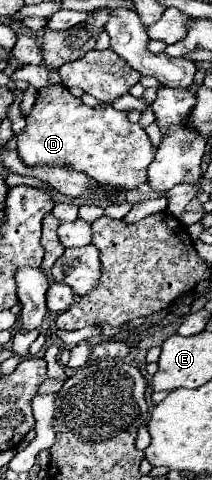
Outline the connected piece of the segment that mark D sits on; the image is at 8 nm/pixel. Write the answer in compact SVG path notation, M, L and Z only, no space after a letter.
M48 84L38 90L32 112L26 116L26 128L18 134L18 156L24 164L34 166L66 166L92 176L96 182L112 188L134 190L146 182L146 170L154 160L156 148L150 144L146 132L128 120L128 112L118 112L110 104L90 108L74 98L66 86Z

